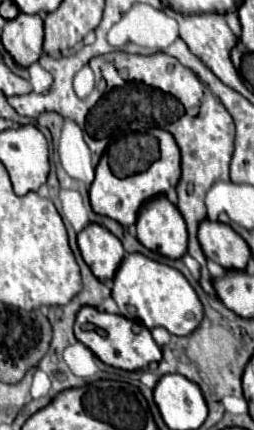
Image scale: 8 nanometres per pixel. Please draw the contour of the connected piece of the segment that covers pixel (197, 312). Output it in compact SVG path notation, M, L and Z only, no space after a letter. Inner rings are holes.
M140 252L122 258L112 278L112 298L122 316L140 320L146 328L162 326L176 336L190 334L202 320L202 304L188 280L176 268L156 262Z

